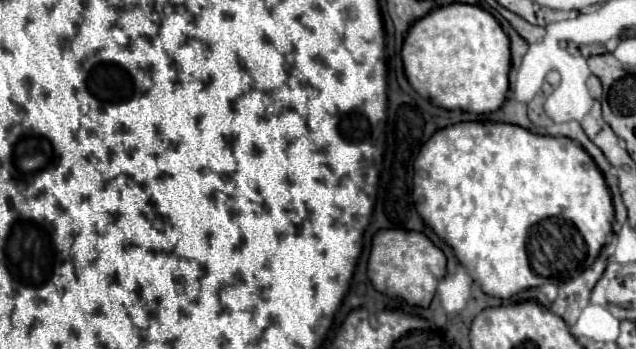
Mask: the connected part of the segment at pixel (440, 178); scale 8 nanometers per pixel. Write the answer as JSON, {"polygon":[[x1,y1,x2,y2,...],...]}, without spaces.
{"polygon":[[481,121,455,123,445,129,435,131,429,137,429,143,425,143,425,147,421,147,421,155,417,155,413,169,415,169,413,201,415,201,417,213,441,239,445,239,451,245,459,263,463,263,469,269,473,281,483,289,483,293,487,293,491,297,509,299,515,293,529,289,529,287,539,287,545,283,567,281,567,279,577,277,581,271,585,271,585,267,593,265,593,261,599,257,601,247,607,243,607,237,611,235,613,203,611,203,611,195,605,185,605,179,599,173,599,169,593,165,587,151,567,137,537,135,537,133,531,133,531,131,527,131,519,125,513,125,513,123,489,123,489,121,485,121,485,123,481,123]]}

